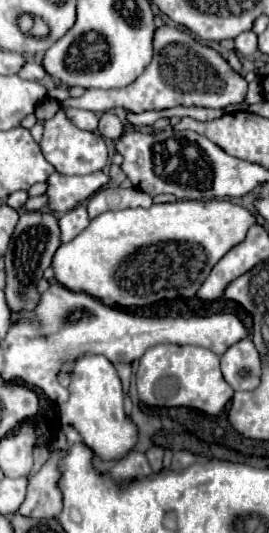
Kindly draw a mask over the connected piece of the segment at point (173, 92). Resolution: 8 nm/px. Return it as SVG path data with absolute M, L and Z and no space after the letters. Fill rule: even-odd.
M162 25L154 31L154 57L134 83L108 91L86 89L82 97L64 99L62 107L88 109L94 113L104 113L116 107L122 107L132 113L142 113L142 111L162 111L176 105L226 109L228 105L244 103L246 91L248 91L246 79L238 75L218 51L200 45L192 35L188 35L182 29ZM212 67L214 67L214 81L212 81Z

